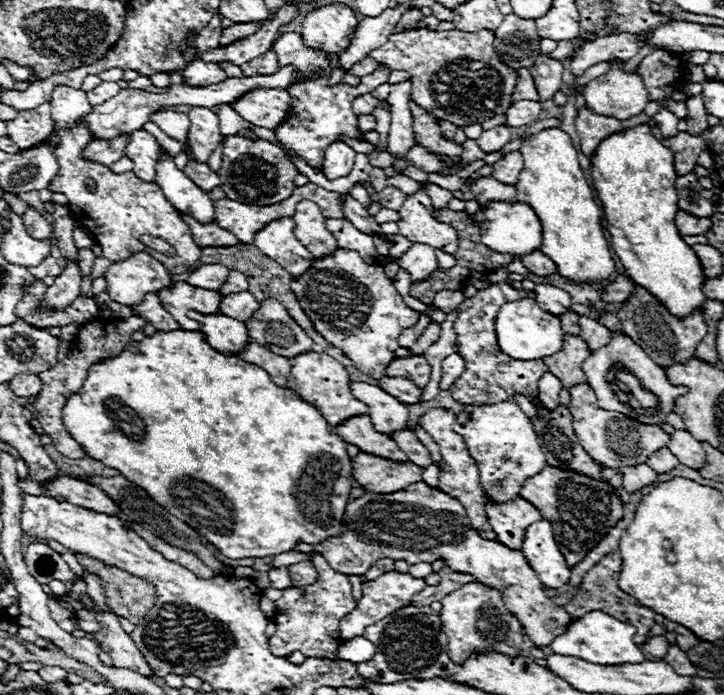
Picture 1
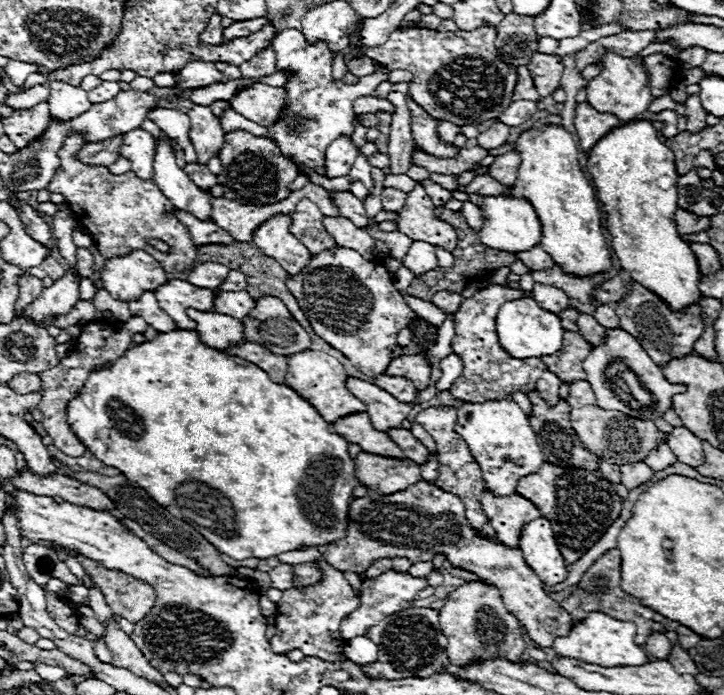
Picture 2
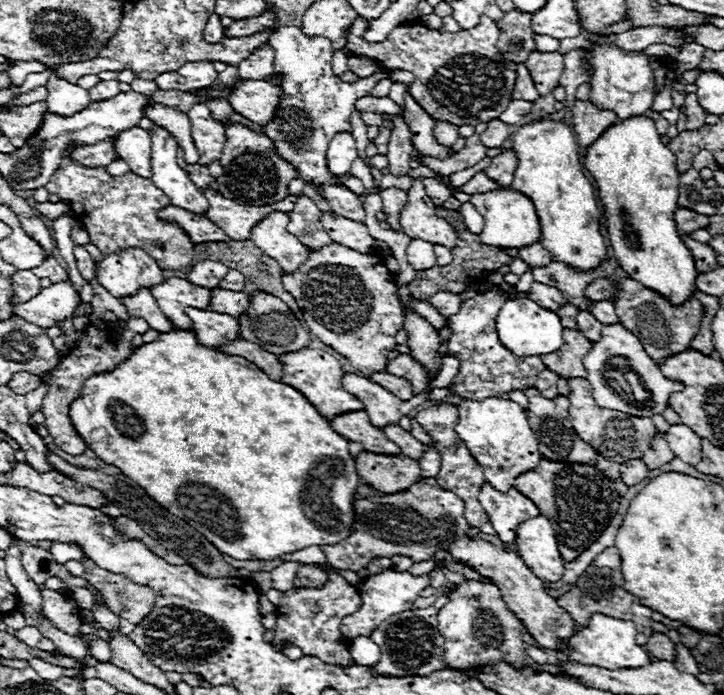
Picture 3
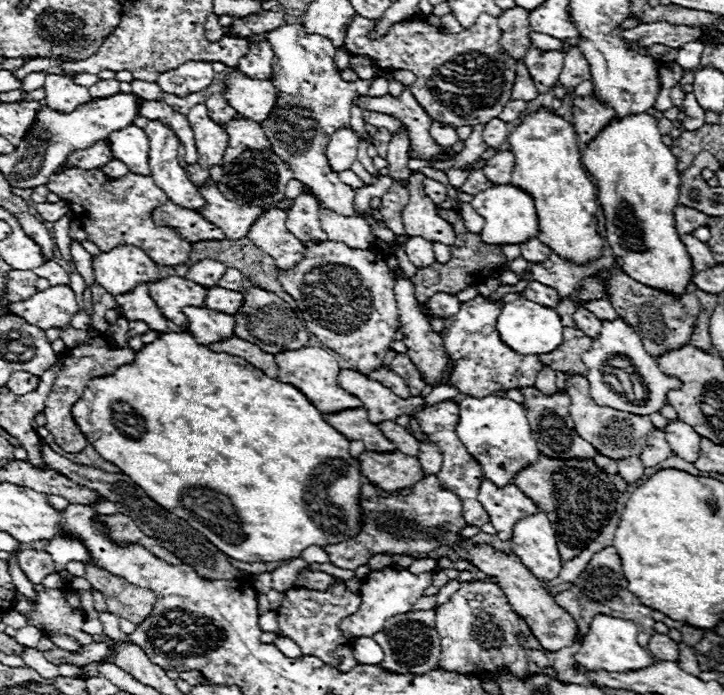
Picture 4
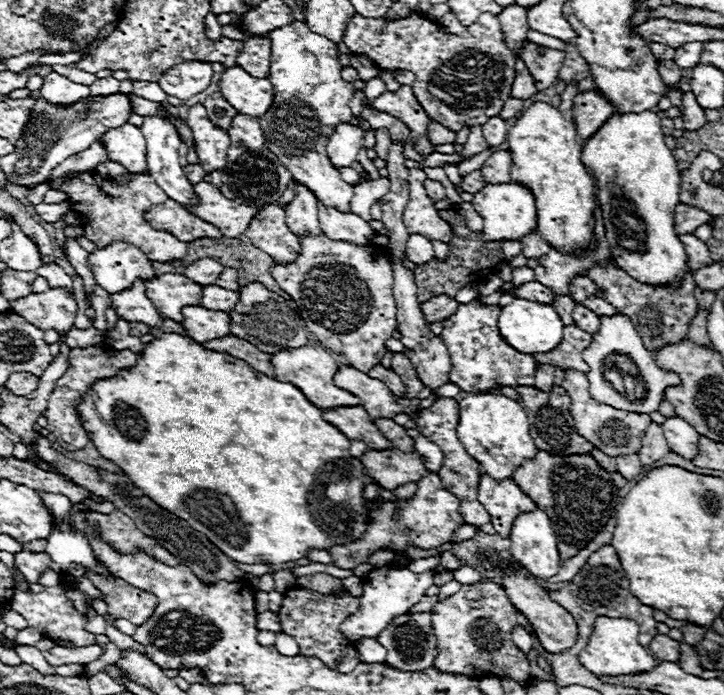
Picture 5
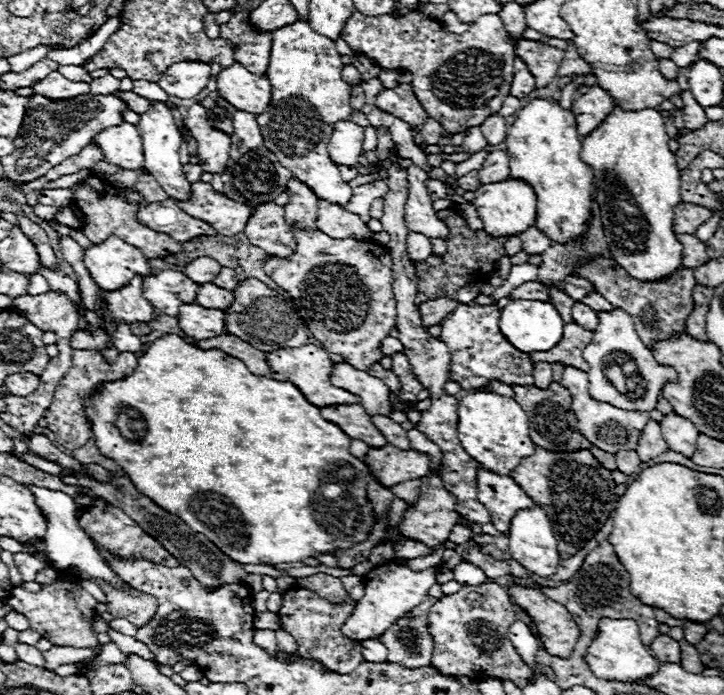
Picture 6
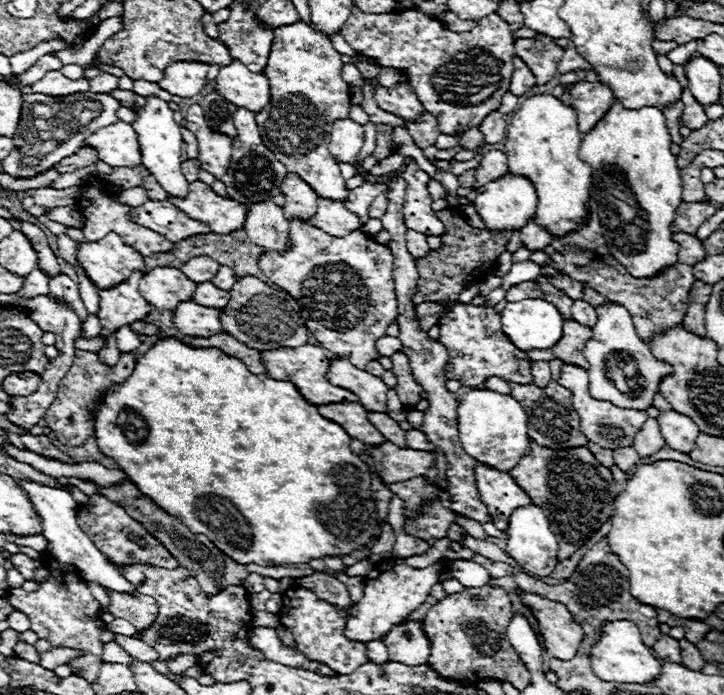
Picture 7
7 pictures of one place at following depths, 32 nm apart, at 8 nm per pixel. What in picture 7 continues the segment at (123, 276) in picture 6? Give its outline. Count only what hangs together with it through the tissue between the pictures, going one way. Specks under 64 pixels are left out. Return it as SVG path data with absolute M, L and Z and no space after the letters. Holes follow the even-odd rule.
M108 234L98 242L76 242L78 246L78 262L84 274L96 286L114 286L114 282L122 282L128 278L132 270L146 272L142 264L142 254L134 248L122 244L116 234Z

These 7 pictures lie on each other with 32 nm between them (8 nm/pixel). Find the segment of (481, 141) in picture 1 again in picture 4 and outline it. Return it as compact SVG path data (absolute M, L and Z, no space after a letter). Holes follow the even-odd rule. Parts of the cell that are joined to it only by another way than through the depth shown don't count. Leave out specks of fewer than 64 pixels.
M492 118L490 122L484 124L484 134L482 134L486 146L490 148L498 148L500 144L506 142L508 138L508 124L500 118Z

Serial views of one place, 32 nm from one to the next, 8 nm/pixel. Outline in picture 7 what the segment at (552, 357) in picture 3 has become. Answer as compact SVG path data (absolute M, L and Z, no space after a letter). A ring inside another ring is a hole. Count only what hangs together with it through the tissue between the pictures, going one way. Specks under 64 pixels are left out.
M564 320L564 334L562 338L546 350L530 350L530 360L550 360L560 358L562 362L574 362L574 366L588 368L588 362L584 358L584 346L592 336L592 328L578 324L576 320Z

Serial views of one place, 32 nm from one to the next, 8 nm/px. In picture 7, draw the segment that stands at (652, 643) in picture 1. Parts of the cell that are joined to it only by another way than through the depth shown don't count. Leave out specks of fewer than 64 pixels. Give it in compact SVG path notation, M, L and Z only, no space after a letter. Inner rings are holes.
M660 636L658 642L652 646L652 650L658 654L658 658L662 658L664 662L672 662L672 664L680 664L682 658L680 658L680 646L678 646L678 640L670 638L670 636Z

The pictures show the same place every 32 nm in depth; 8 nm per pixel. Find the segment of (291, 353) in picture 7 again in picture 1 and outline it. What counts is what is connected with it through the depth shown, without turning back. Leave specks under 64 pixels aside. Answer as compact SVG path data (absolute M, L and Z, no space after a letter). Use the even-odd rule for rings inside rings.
M304 352L290 358L290 374L288 374L290 390L294 390L300 398L306 398L306 402L318 406L318 410L322 410L324 418L330 422L330 428L342 422L342 418L350 418L350 414L368 414L368 406L352 396L348 384L350 376L346 368L324 352Z

